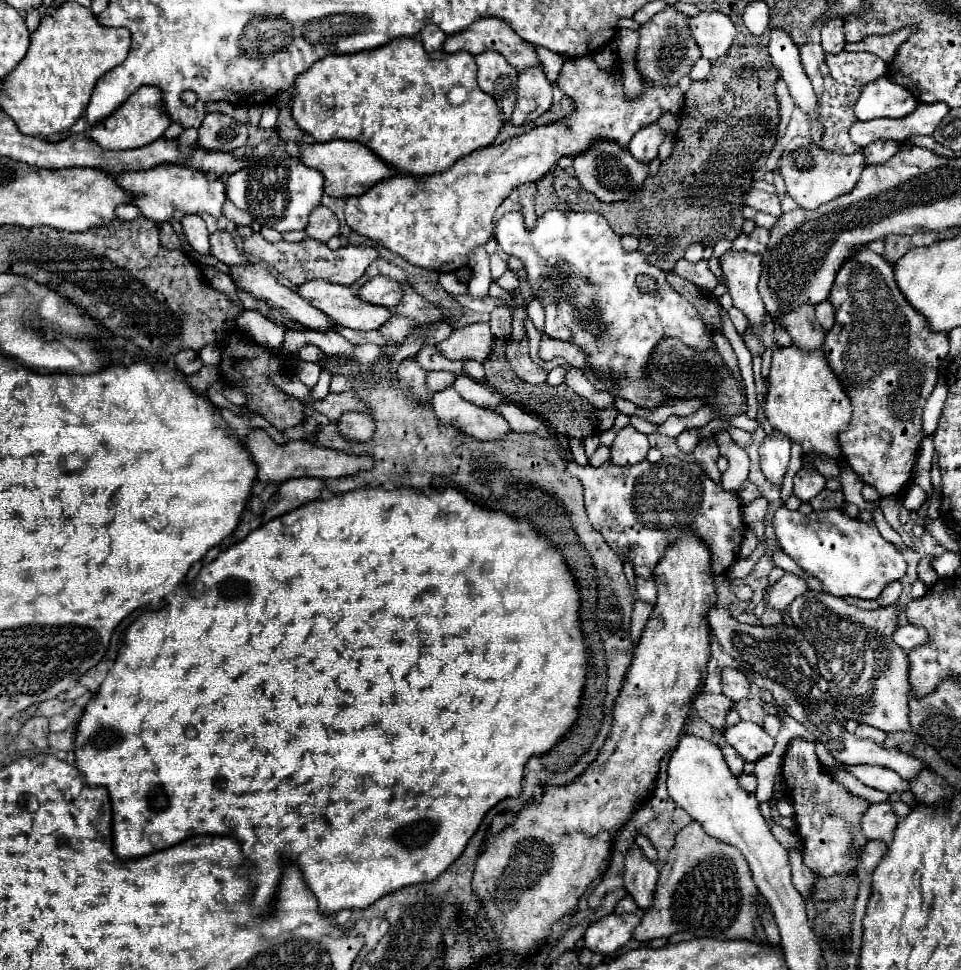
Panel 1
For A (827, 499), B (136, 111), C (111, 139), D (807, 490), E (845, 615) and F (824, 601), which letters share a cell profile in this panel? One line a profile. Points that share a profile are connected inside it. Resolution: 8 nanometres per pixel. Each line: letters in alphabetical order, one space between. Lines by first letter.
A
B C
D
E F

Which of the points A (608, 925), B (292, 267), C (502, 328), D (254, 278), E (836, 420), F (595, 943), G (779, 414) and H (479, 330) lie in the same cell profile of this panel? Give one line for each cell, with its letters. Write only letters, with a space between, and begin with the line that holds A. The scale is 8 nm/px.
A F
B
C
D
E G
H

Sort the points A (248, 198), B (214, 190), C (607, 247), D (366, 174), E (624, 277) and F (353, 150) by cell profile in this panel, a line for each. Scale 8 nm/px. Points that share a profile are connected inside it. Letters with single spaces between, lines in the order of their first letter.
A
B
C E
D F

